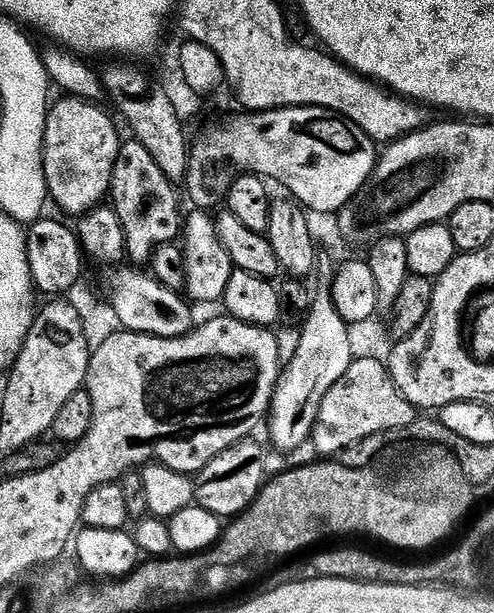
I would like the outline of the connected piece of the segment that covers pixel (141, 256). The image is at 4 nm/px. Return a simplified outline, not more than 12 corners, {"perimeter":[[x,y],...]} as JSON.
{"perimeter":[[136,140],[113,169],[134,263],[182,233],[178,187]]}

